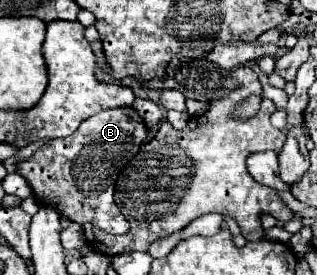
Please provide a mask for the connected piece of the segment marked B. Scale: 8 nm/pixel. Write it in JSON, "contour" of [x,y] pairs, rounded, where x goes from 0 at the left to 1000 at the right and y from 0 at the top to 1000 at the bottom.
{"contour":[[[350,393],[274,429],[224,502],[161,509],[155,531],[117,545],[91,582],[54,589],[54,633],[66,633],[91,662],[117,735],[167,749],[192,785],[249,815],[281,807],[338,851],[394,851],[407,836],[407,807],[375,771],[356,727],[363,655],[382,633],[388,604],[438,553],[438,531],[457,509],[457,495],[464,495],[464,458],[420,393]]]}

